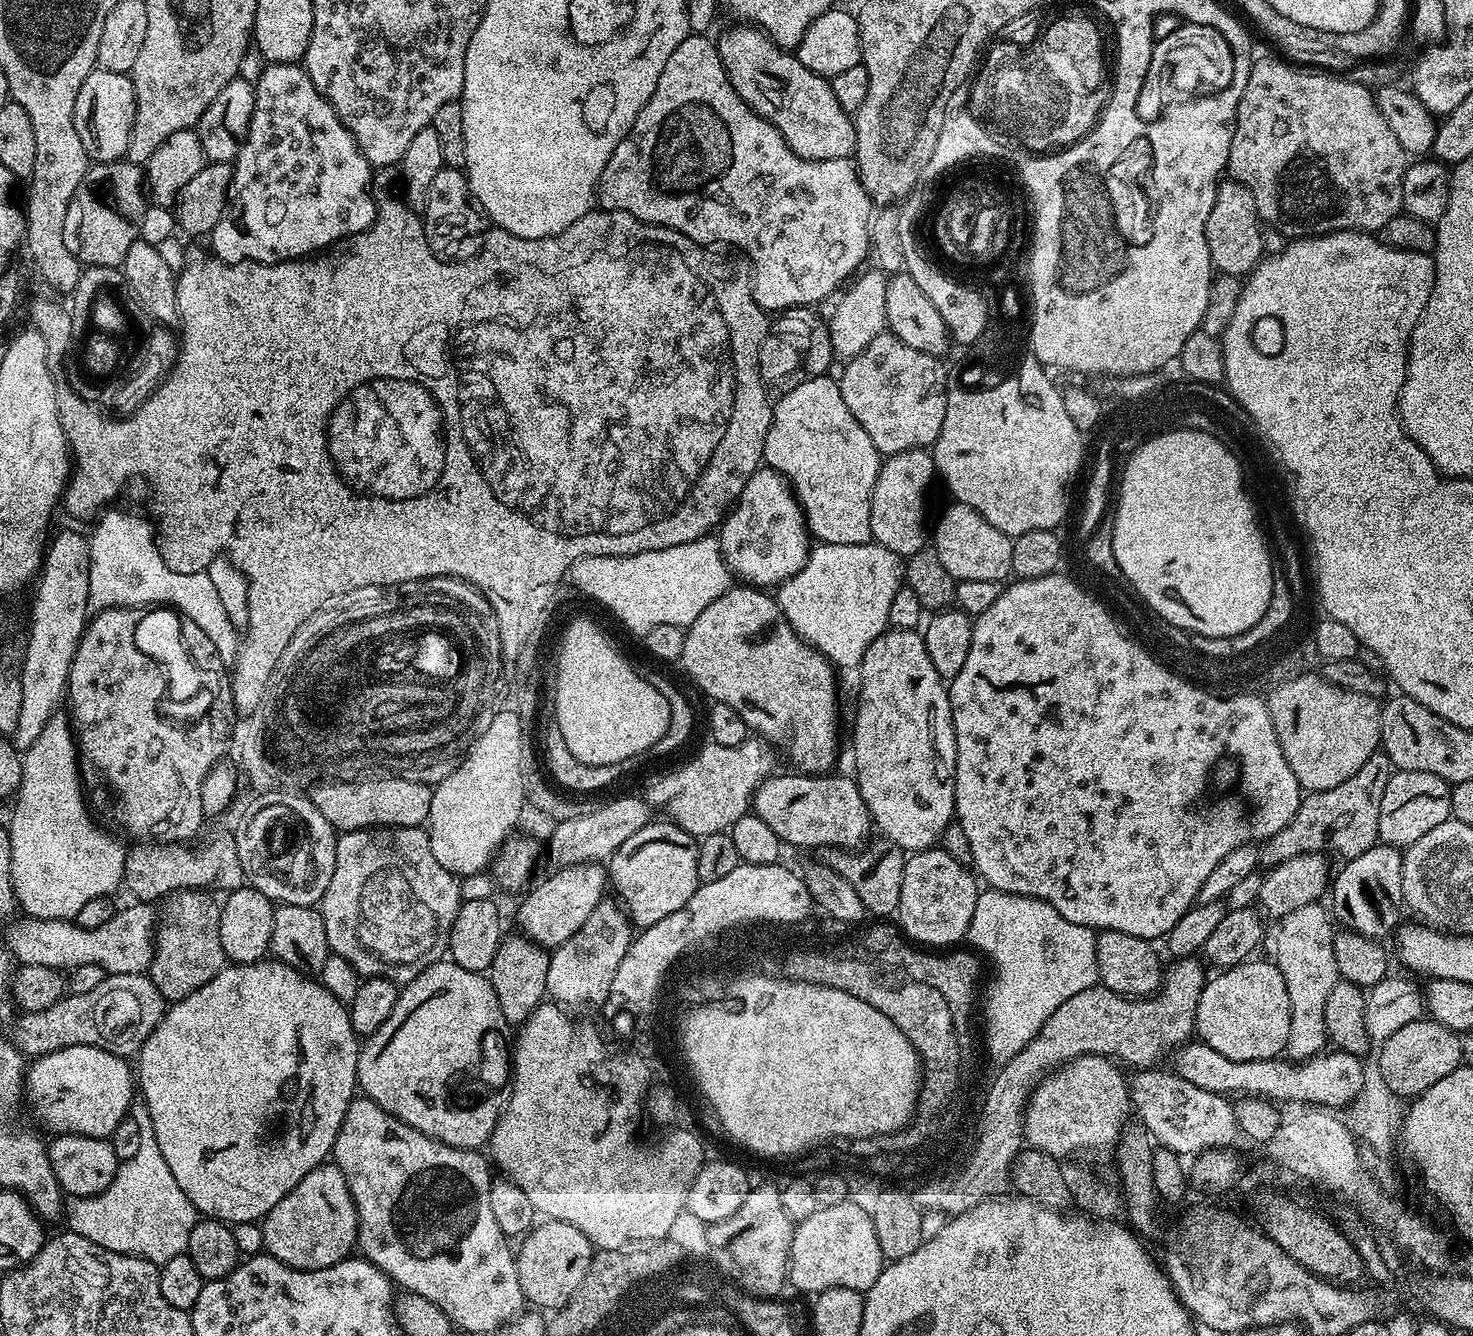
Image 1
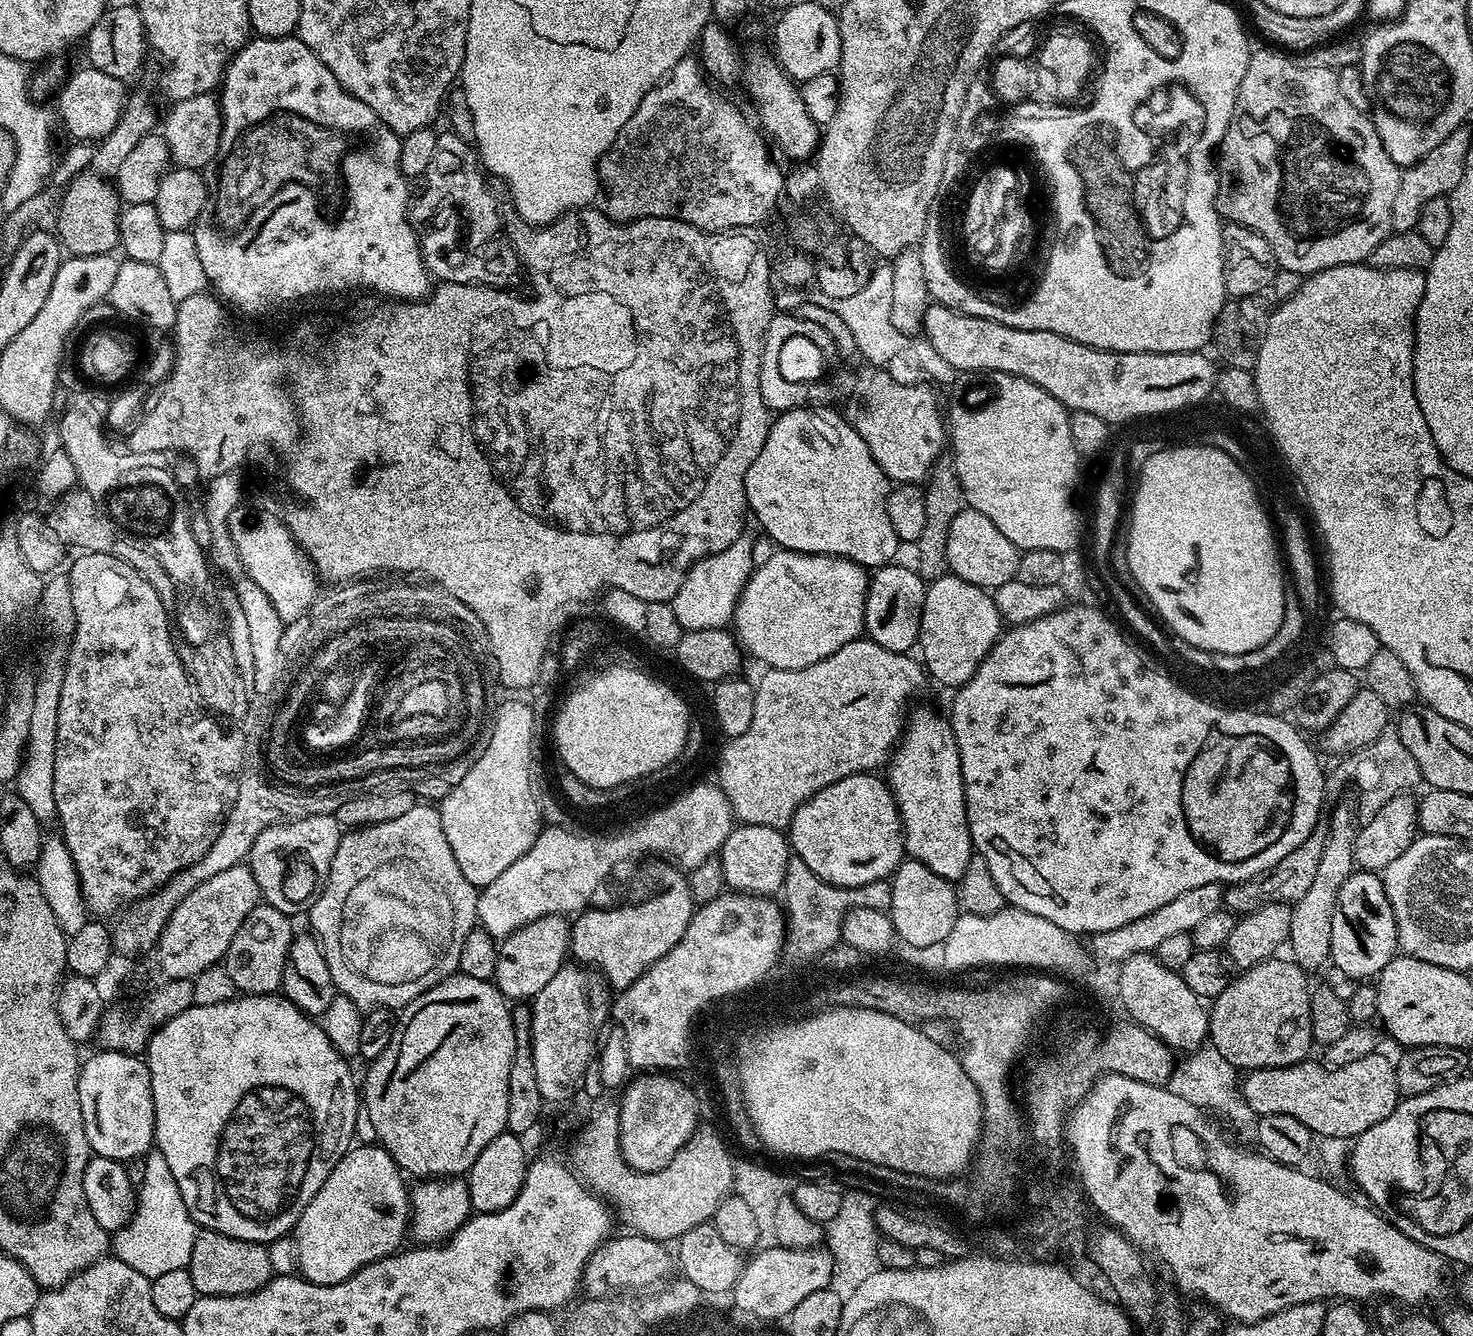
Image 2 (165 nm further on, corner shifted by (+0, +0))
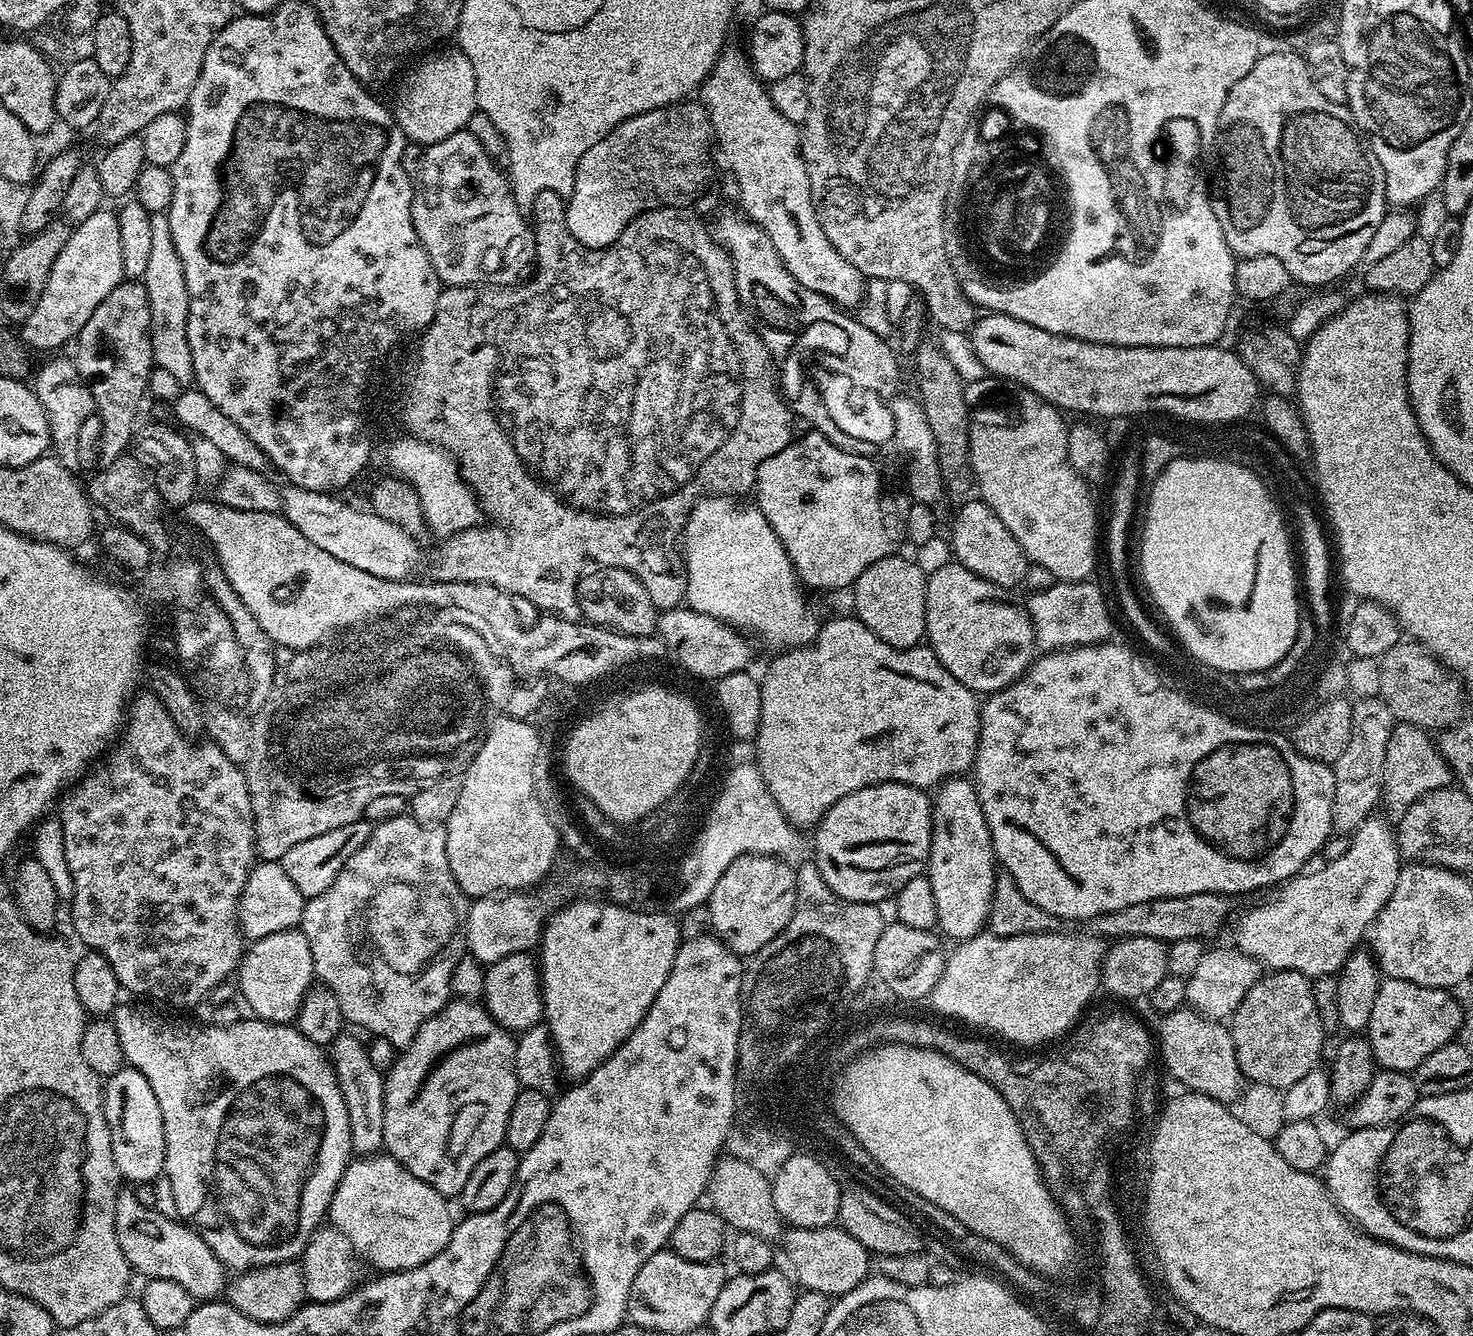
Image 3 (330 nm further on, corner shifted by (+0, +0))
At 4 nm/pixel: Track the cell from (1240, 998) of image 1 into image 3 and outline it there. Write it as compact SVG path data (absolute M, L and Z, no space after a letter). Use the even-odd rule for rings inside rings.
M1269 971L1261 975L1257 982L1242 998L1235 1012L1230 1017L1230 1031L1234 1038L1234 1050L1238 1058L1240 1075L1245 1081L1253 1084L1265 1084L1281 1090L1294 1086L1298 1078L1310 1074L1310 1070L1321 1063L1320 1051L1324 1048L1326 1033L1324 1023L1318 1018L1318 1010L1314 1006L1312 980L1300 972Z

